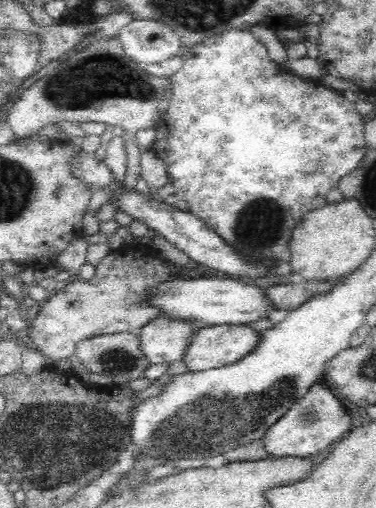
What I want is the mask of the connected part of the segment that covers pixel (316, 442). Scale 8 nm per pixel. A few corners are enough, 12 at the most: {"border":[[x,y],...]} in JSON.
{"border":[[323,374],[266,430],[270,456],[319,454],[352,428]]}

